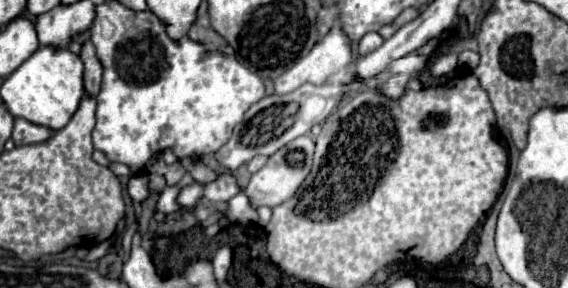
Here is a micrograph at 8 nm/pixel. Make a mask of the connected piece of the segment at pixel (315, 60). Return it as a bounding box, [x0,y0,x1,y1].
[274,22,360,94]

